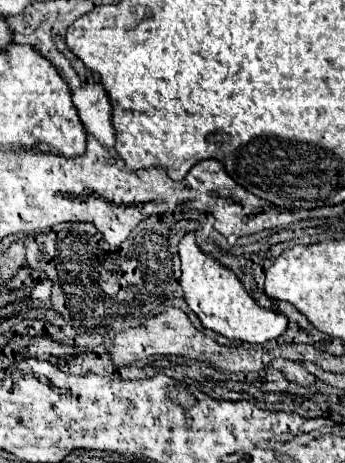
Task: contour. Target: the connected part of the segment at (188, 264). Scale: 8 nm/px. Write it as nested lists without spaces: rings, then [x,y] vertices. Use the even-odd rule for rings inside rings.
[[[188,232],[182,238],[178,252],[182,260],[180,286],[184,290],[184,298],[190,310],[196,312],[204,328],[210,328],[216,334],[222,334],[230,340],[252,342],[252,344],[262,344],[284,334],[284,330],[288,328],[286,316],[282,316],[282,312],[276,310],[266,310],[256,300],[252,300],[244,284],[230,268],[226,268],[224,264],[220,264],[218,260],[214,260],[212,256],[208,256],[198,248],[194,232]]]

